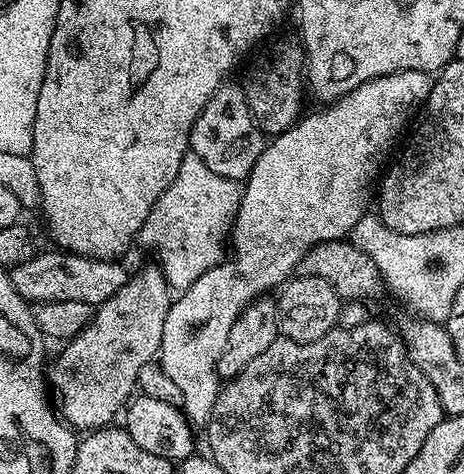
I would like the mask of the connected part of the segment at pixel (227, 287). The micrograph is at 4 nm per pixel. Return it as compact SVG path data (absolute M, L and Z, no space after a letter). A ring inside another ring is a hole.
M397 71L375 77L361 83L338 101L320 108L323 109L320 113L300 116L284 133L274 134L264 144L257 163L253 163L251 173L245 178L243 198L235 224L231 227L229 249L235 254L232 257L230 254L205 271L197 283L182 290L172 300L169 315L165 315L165 331L161 335L157 360L169 379L177 383L183 400L181 408L192 426L203 427L211 420L213 403L217 403L221 388L221 351L225 351L227 336L240 311L271 291L267 289L282 286L296 272L299 260L317 243L338 241L350 234L355 224L368 212L367 200L370 197L372 200L373 186L384 168L383 160L387 152L394 147L411 112L415 108L416 112L426 102L432 80L432 74L421 71Z

